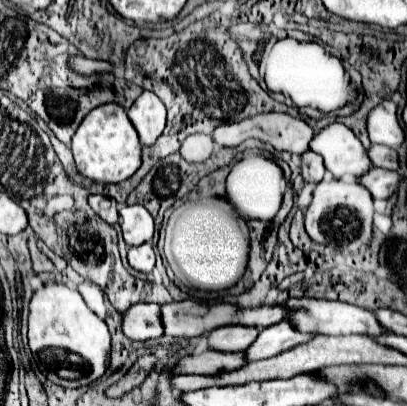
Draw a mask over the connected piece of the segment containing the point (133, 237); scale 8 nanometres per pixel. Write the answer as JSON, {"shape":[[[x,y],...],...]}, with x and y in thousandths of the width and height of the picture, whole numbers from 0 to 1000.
{"shape":[[[307,507],[292,517],[292,552],[302,562],[302,586],[312,606],[346,606],[376,586],[376,532],[356,507]]]}

